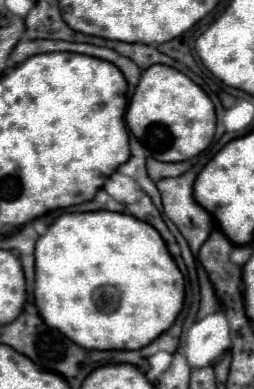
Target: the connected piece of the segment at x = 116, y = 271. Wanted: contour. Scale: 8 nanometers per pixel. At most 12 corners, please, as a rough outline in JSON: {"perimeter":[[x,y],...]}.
{"perimeter":[[68,212],[34,298],[86,350],[140,350],[184,304],[158,230]]}

